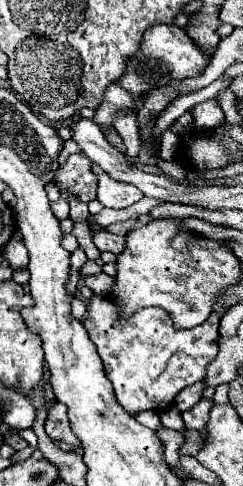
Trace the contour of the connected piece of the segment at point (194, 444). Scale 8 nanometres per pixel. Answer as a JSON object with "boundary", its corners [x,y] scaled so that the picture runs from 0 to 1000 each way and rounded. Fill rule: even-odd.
{"boundary":[[[753,885],[753,897],[761,897],[761,909],[745,914],[737,934],[745,938],[802,938],[835,922],[827,897],[811,897],[811,889],[778,889],[778,885]]]}

